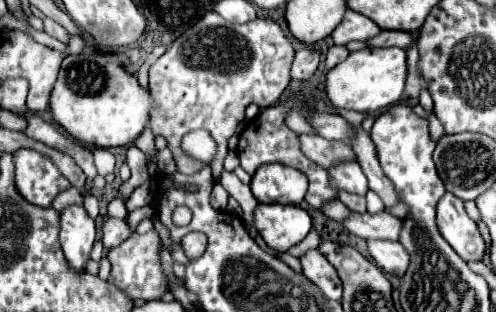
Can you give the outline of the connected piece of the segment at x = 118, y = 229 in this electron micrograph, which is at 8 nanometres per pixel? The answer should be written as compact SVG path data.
M112 217L112 219L108 219L108 221L104 223L102 235L104 235L104 237L102 237L102 239L104 239L104 249L108 251L108 249L120 245L122 241L126 241L126 239L130 237L130 229L128 229L126 221Z

